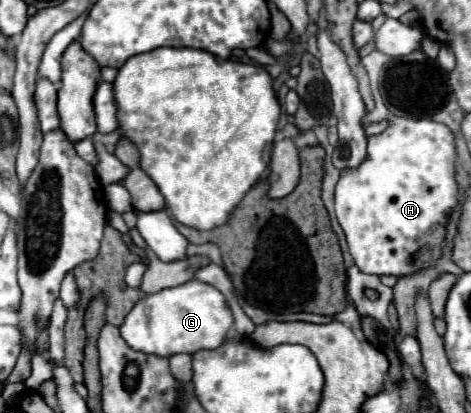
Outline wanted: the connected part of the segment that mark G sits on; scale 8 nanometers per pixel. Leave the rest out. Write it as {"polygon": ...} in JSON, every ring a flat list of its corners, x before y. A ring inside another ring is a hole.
{"polygon":[[189,280,139,300,119,326,121,338,137,352,169,358,181,352,199,352,219,348,233,326,233,314,225,296,211,284]]}

